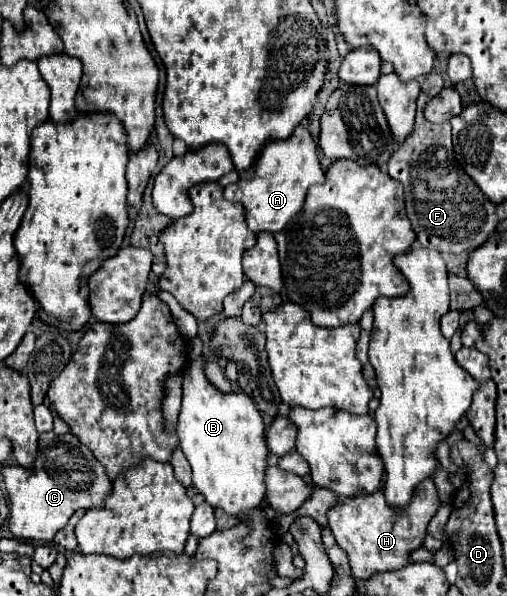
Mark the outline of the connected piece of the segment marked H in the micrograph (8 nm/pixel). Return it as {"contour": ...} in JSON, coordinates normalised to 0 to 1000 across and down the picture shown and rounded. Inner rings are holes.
{"contour":[[[844,805],[844,819],[836,819],[844,836],[828,836],[836,856],[813,856],[813,866],[785,866],[761,839],[757,826],[734,829],[734,836],[710,836],[710,842],[675,842],[675,849],[659,849],[647,859],[651,889],[663,903],[663,913],[682,926],[690,943],[690,966],[698,973],[730,973],[738,963],[789,956],[809,946],[809,926],[836,916],[840,886],[852,866],[864,856],[864,832],[856,809]]]}

